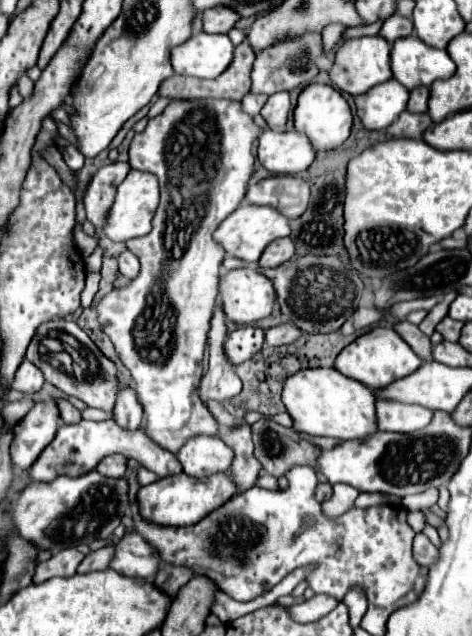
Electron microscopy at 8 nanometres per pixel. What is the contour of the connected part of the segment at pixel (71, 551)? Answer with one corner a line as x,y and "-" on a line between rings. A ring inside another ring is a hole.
66,548
58,554
54,554
50,560
38,564
36,568
36,574
34,574
34,584
40,584
40,582
46,582
54,576
74,576
76,574
76,568
78,564
82,562
82,554
76,550
76,548

